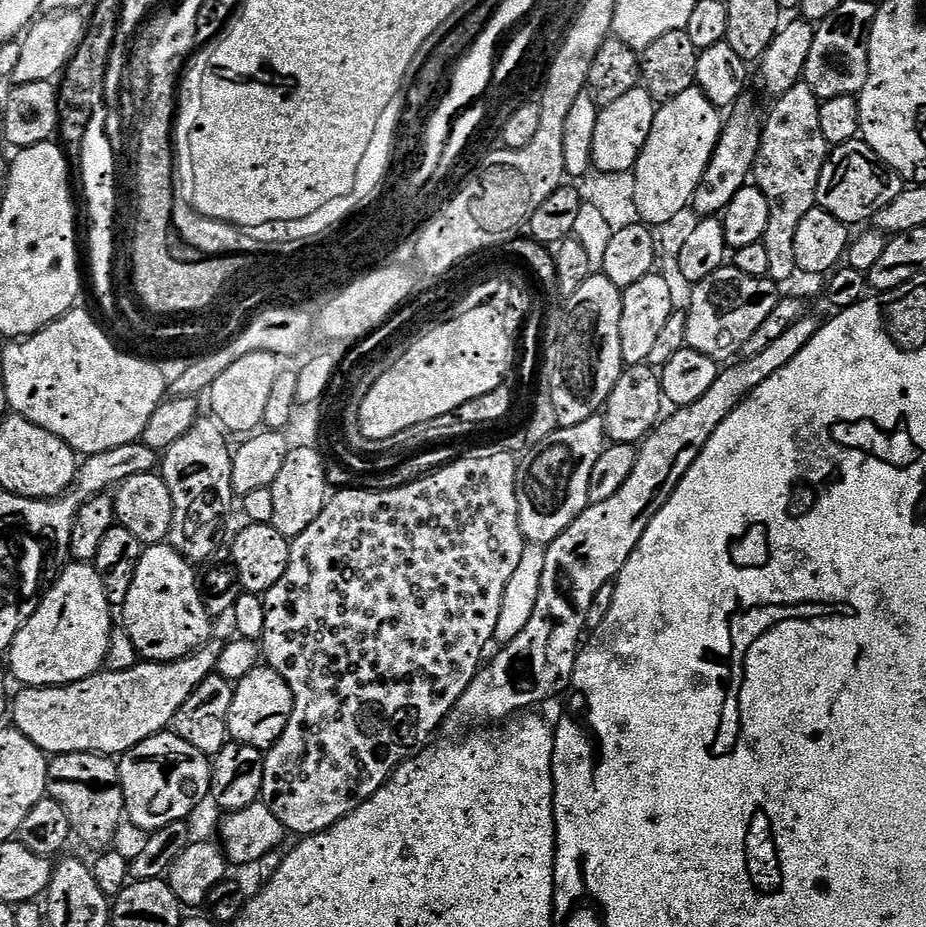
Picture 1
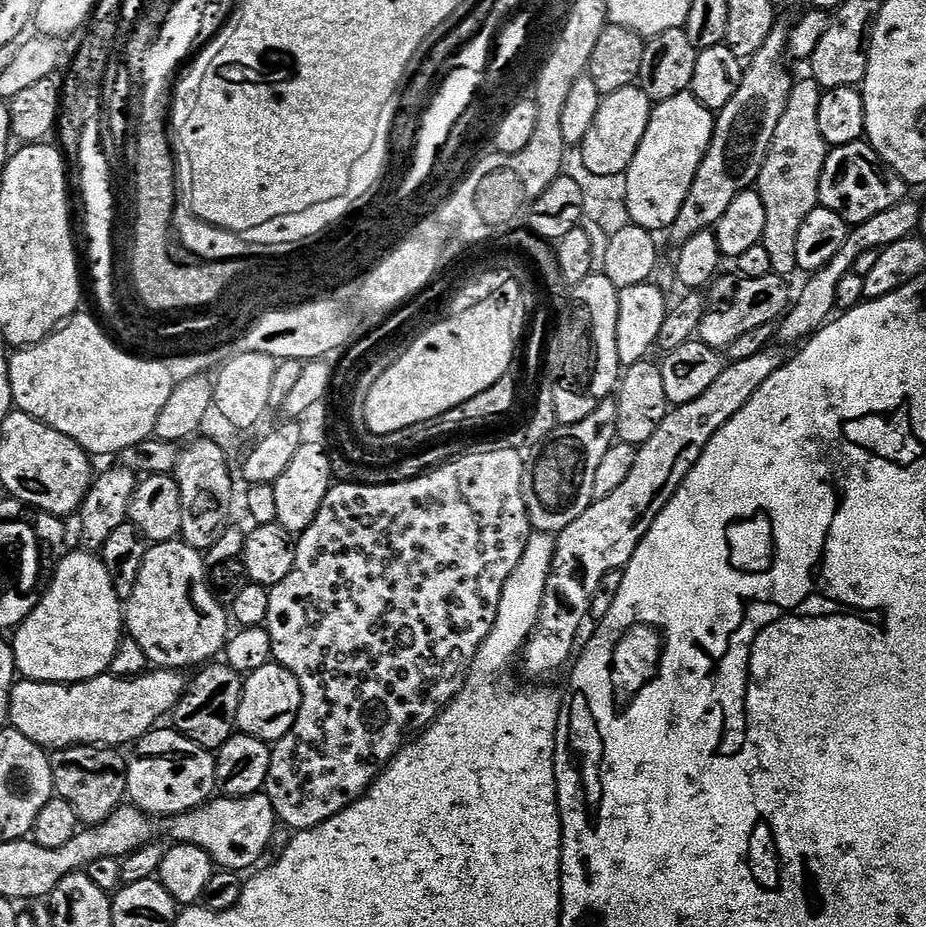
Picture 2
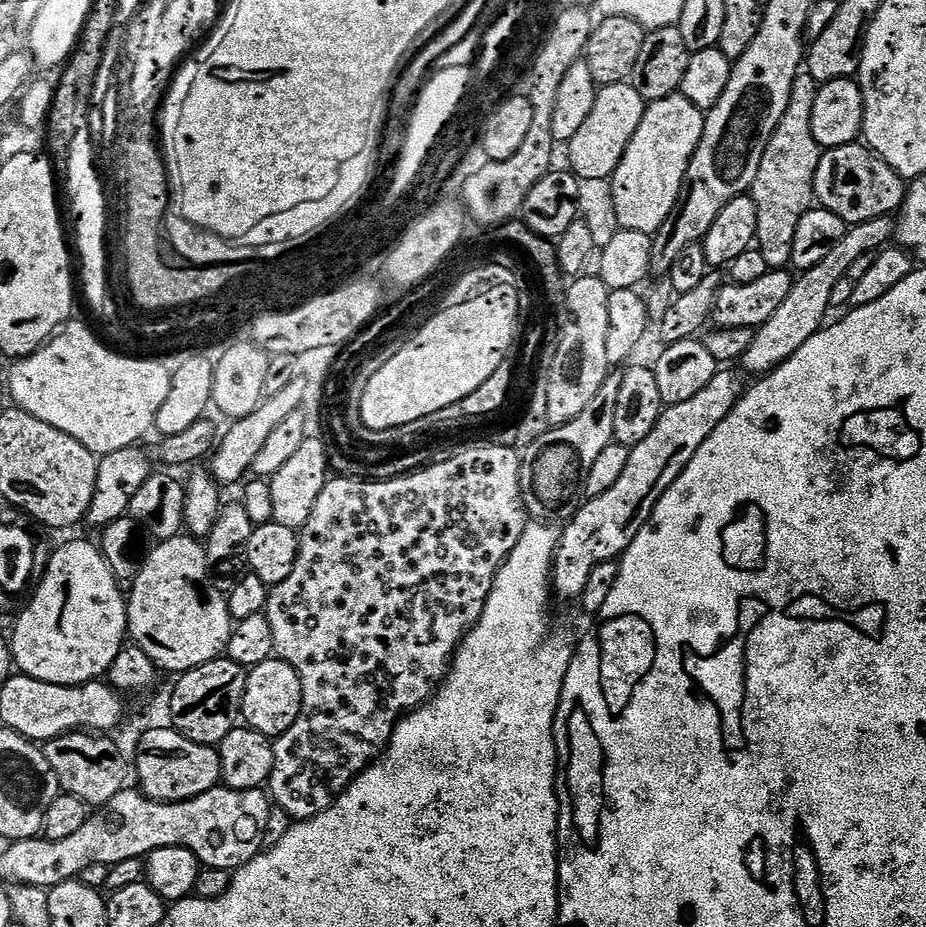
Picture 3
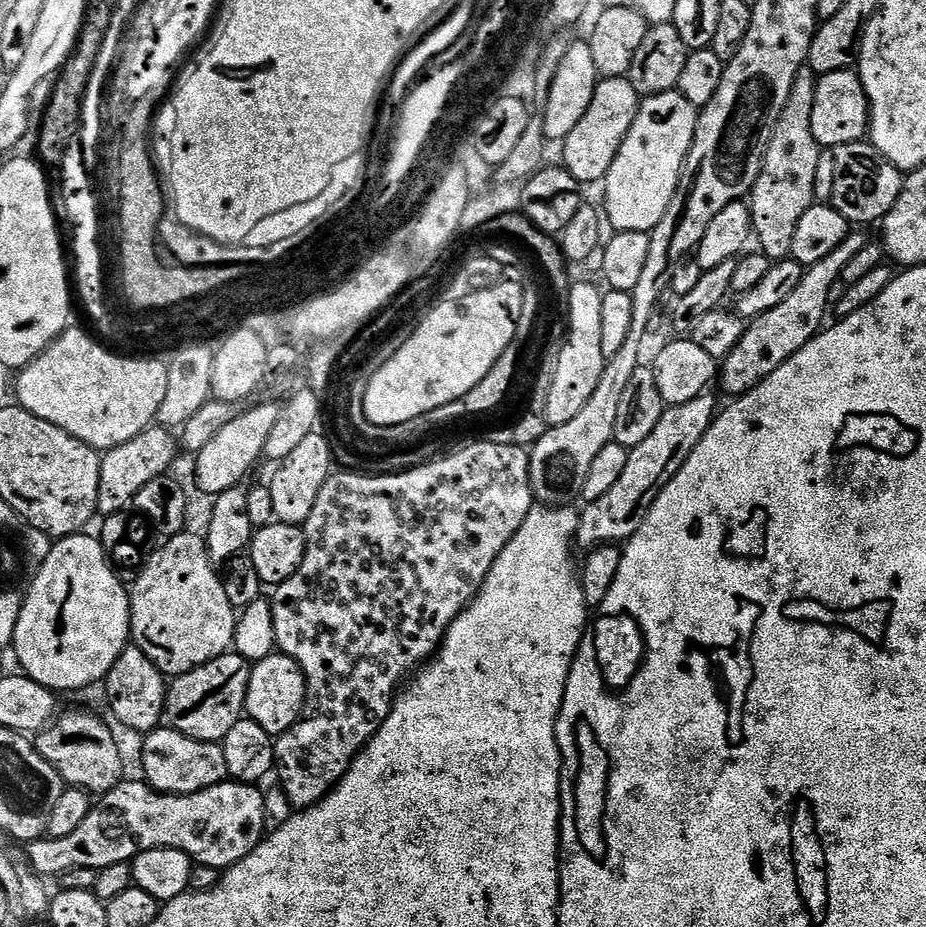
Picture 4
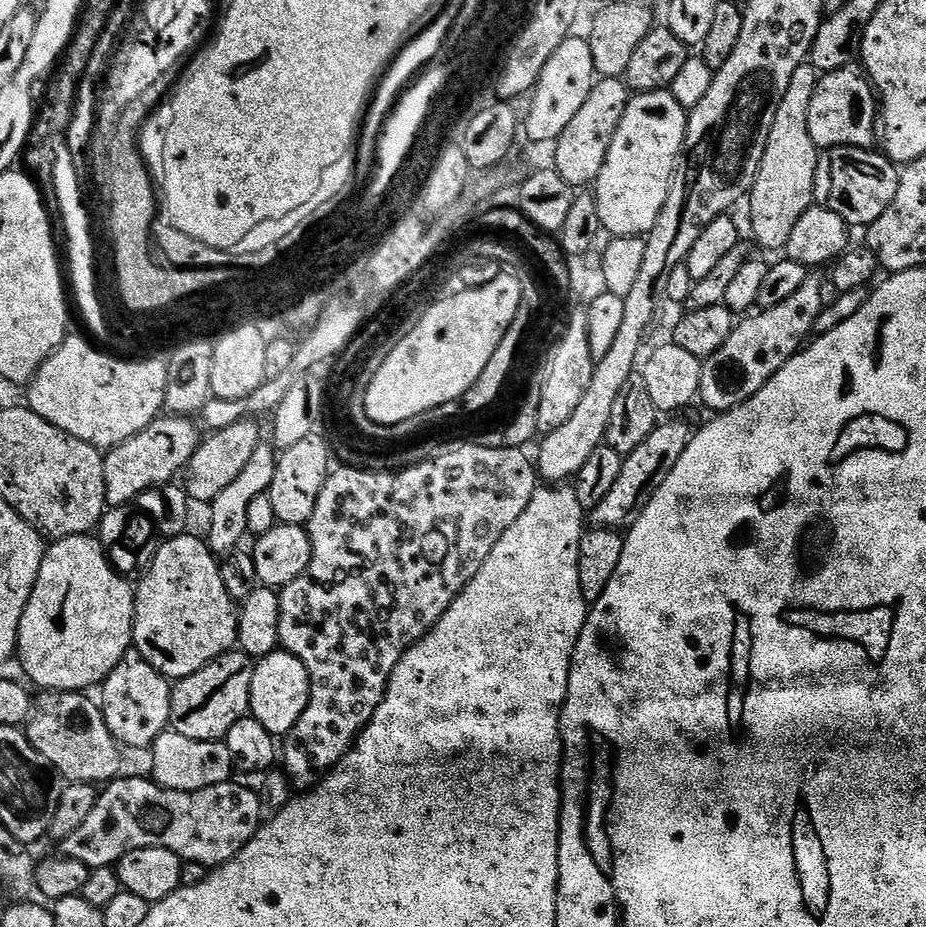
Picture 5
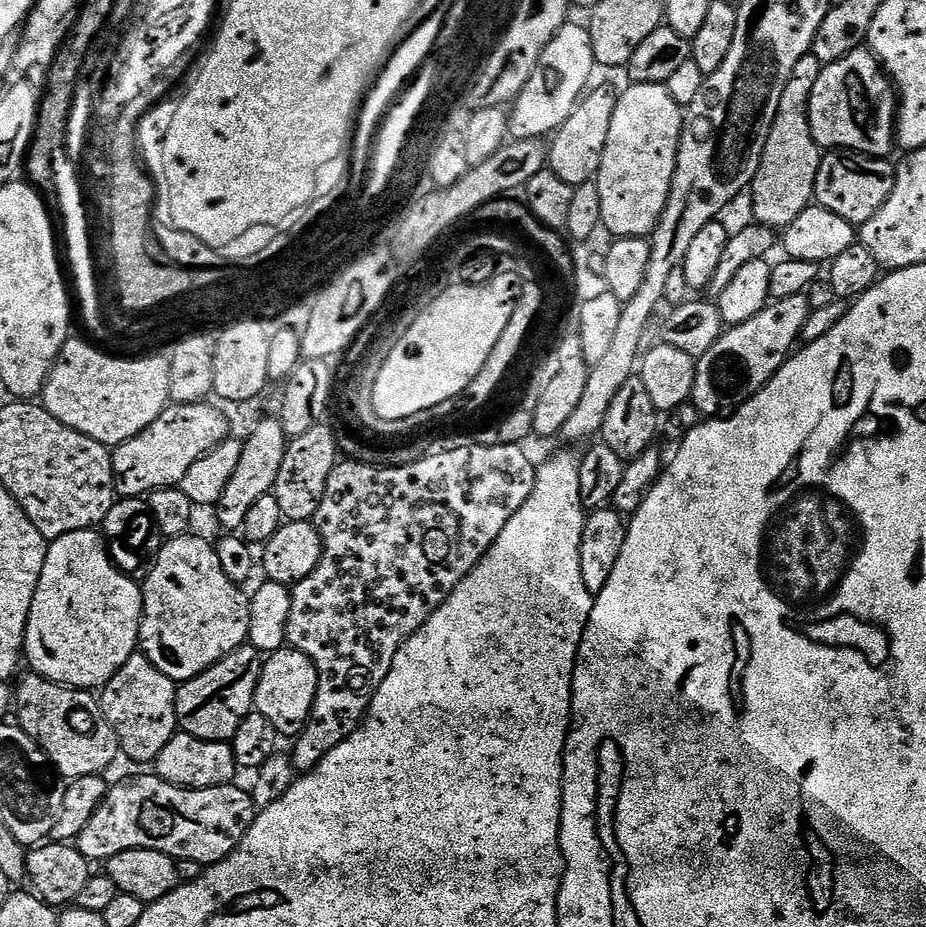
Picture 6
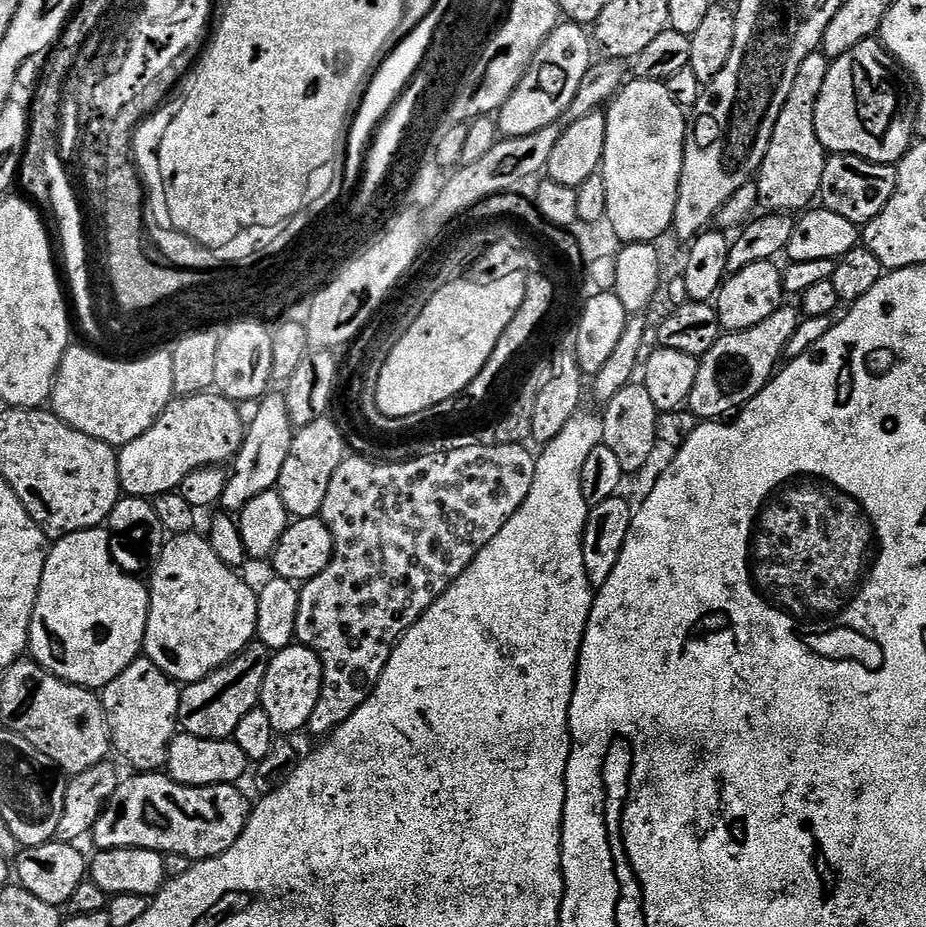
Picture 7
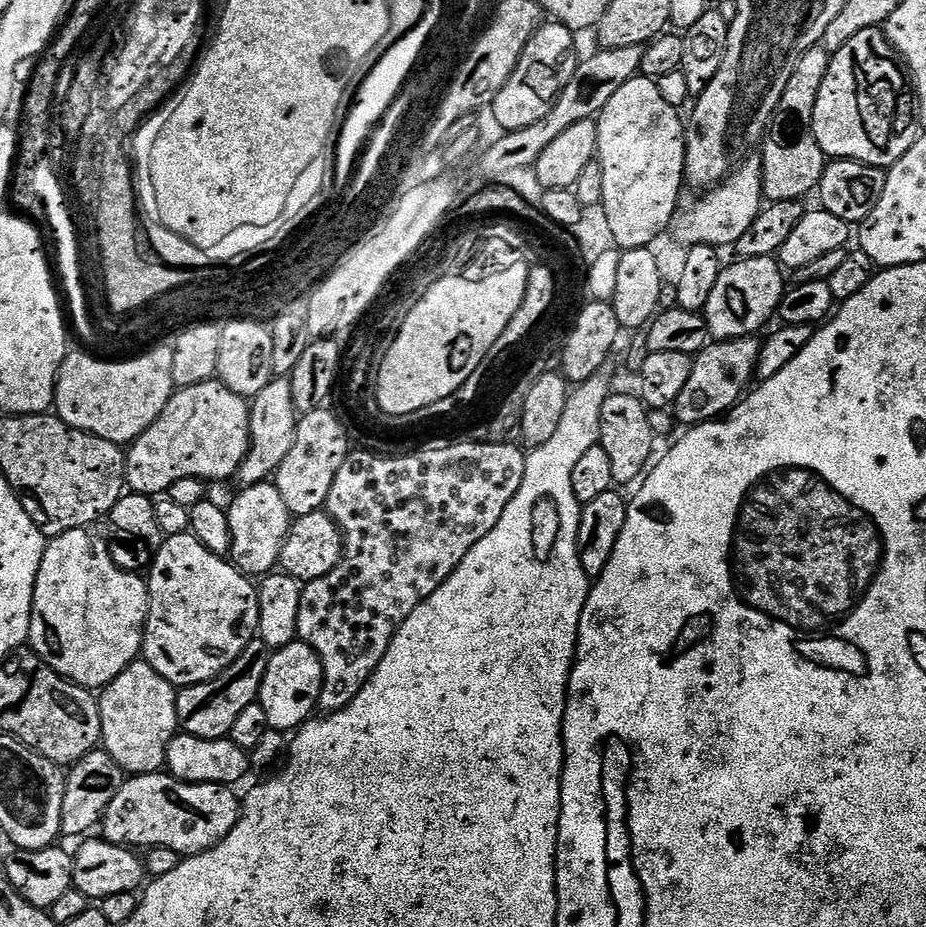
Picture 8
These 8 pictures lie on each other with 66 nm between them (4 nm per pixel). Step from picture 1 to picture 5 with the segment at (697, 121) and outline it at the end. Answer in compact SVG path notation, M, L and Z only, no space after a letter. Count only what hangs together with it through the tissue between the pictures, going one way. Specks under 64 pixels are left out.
M671 91L642 92L629 99L626 114L618 124L618 130L614 132L614 142L610 144L606 162L594 185L601 229L605 233L609 232L607 234L609 237L647 237L648 233L654 230L658 214L662 214L662 206L666 202L678 165L681 163L687 133L688 112L672 97Z

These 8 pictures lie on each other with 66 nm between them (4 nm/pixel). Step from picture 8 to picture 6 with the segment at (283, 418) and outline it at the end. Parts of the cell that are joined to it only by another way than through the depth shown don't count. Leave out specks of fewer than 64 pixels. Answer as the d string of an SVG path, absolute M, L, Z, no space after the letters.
M279 419L260 420L253 426L248 440L243 441L237 469L215 504L218 522L225 533L239 533L246 522L246 514L250 514L250 506L254 506L258 498L269 495L275 489L278 470L282 470L282 458L286 458L289 439Z

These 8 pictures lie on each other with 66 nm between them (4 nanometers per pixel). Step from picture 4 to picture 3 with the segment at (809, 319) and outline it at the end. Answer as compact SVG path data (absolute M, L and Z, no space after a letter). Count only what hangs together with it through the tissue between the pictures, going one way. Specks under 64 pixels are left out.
M879 216L861 224L851 225L845 231L842 242L838 242L838 246L830 250L825 260L818 262L818 266L803 269L793 279L790 294L786 294L786 302L782 302L782 306L778 306L778 310L770 314L767 322L755 329L750 350L746 350L742 358L742 365L744 364L745 368L743 371L753 372L756 378L763 377L774 371L779 364L786 363L799 348L806 346L806 342L810 342L810 338L814 338L814 334L821 331L829 319L827 316L831 309L830 294L833 293L834 286L847 277L850 266L854 266L856 259L862 258L862 254L876 252L885 247L893 236L892 216Z

